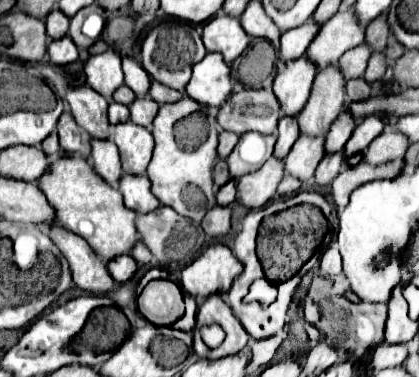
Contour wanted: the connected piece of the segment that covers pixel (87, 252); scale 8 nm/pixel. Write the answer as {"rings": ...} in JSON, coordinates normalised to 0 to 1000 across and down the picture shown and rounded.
{"rings":[[[105,599],[115,626],[129,637],[129,647],[143,658],[143,668],[158,679],[177,753],[196,769],[224,775],[224,780],[253,780],[272,764],[272,743],[258,721],[258,700],[243,695],[229,668],[205,647],[200,631],[153,610],[148,599]]]}

